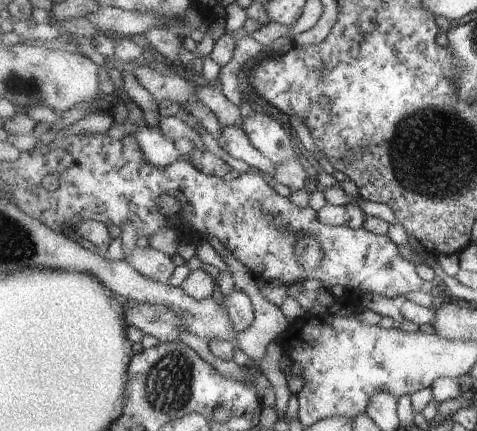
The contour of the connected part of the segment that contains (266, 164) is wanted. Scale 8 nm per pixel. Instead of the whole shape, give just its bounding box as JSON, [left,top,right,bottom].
[217,124,275,177]

